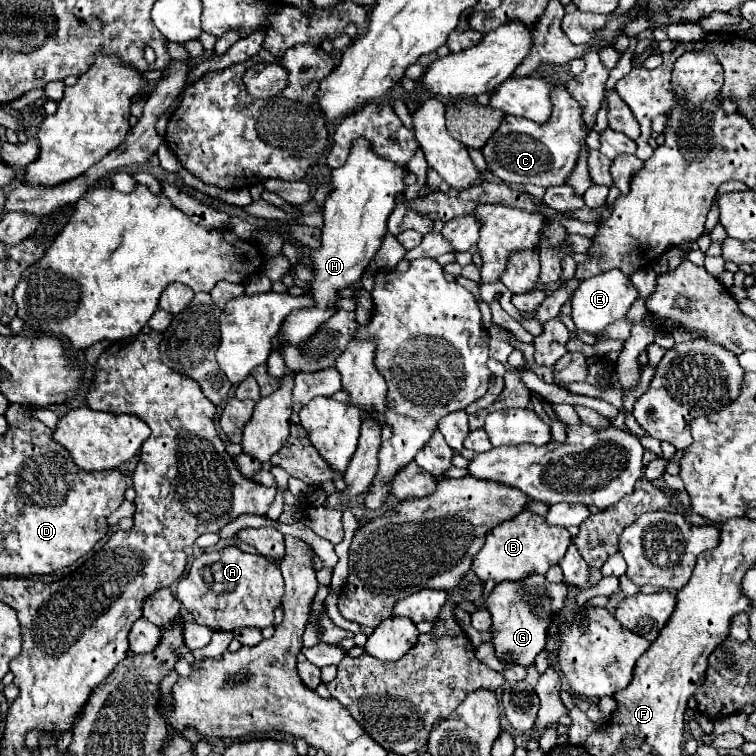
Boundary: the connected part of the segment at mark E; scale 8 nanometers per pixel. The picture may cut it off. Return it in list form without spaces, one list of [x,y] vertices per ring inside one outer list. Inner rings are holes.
[[[610,270],[604,274],[592,276],[588,280],[582,280],[572,296],[572,320],[576,328],[588,332],[590,336],[598,336],[604,328],[608,328],[608,324],[616,322],[618,318],[624,318],[636,298],[638,298],[636,288],[632,286],[630,278],[620,270]]]

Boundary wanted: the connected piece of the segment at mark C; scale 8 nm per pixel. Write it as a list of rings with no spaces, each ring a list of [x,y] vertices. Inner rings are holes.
[[[552,82],[552,116],[544,124],[524,120],[518,116],[506,116],[500,128],[488,138],[482,148],[488,170],[510,186],[560,186],[576,168],[576,160],[582,148],[586,148],[586,124],[582,118],[582,106],[572,94],[566,92],[566,84]]]

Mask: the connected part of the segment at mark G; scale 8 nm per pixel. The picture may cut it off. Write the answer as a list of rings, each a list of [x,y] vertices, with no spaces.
[[[532,574],[516,584],[496,584],[484,604],[484,608],[488,608],[492,614],[492,644],[496,648],[496,656],[506,660],[514,658],[514,662],[520,666],[530,666],[546,644],[546,628],[550,624],[550,616],[564,608],[566,592],[568,590],[564,584],[552,584],[540,574]]]

